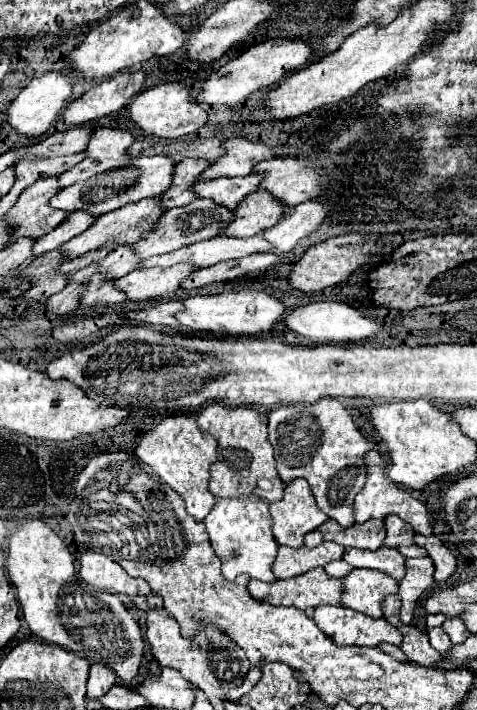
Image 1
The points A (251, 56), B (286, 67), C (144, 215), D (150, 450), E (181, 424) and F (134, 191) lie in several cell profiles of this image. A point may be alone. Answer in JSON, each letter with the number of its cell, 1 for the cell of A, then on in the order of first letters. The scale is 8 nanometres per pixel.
{"A":1,"B":1,"C":2,"D":3,"E":3,"F":4}

